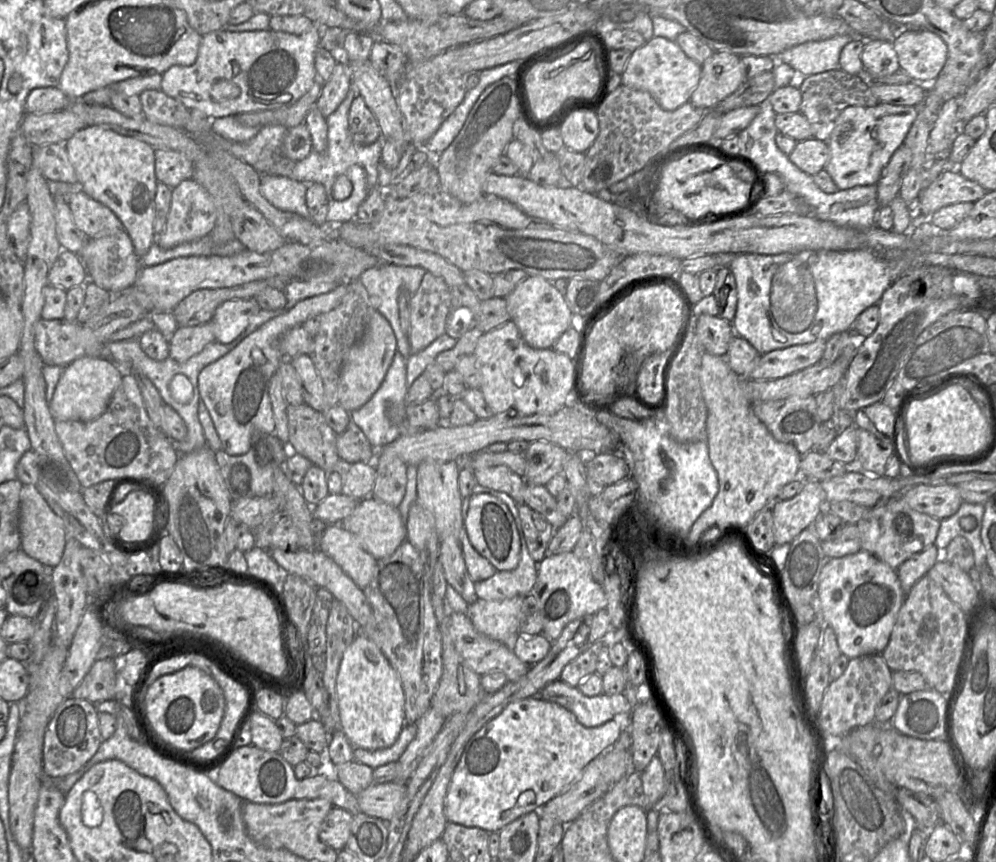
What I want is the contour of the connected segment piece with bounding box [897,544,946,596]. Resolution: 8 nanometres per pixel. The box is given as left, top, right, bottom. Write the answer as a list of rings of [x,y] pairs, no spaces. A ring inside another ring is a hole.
[[[933,544],[914,554],[898,567],[897,574],[905,596],[917,581],[927,575],[937,561],[946,561],[945,550],[938,550]]]

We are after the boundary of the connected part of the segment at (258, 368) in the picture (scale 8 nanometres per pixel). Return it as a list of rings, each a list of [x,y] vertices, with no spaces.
[[[341,283],[329,293],[301,300],[292,308],[283,309],[281,314],[261,325],[225,356],[201,370],[198,376],[199,394],[220,438],[221,450],[232,456],[243,455],[250,448],[253,430],[274,434],[275,421],[268,390],[271,377],[285,360],[279,350],[280,337],[308,318],[336,308],[346,291],[346,283]]]

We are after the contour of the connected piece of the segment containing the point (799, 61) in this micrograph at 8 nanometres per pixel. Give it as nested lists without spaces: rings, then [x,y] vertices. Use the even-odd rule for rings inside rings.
[[[838,35],[838,36],[834,36],[832,38],[828,38],[825,40],[805,42],[803,44],[784,50],[783,52],[779,54],[767,55],[767,56],[770,56],[774,60],[774,66],[775,66],[775,61],[783,62],[790,65],[792,68],[794,68],[797,72],[801,73],[802,75],[809,76],[809,75],[822,73],[829,70],[841,69],[840,64],[839,64],[840,53],[843,47],[854,39],[861,39],[861,37],[852,37],[851,35]]]

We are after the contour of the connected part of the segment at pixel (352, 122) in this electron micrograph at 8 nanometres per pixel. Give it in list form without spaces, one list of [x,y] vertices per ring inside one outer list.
[[[359,94],[350,106],[348,126],[354,143],[358,145],[366,146],[382,139],[381,128],[376,117]]]

